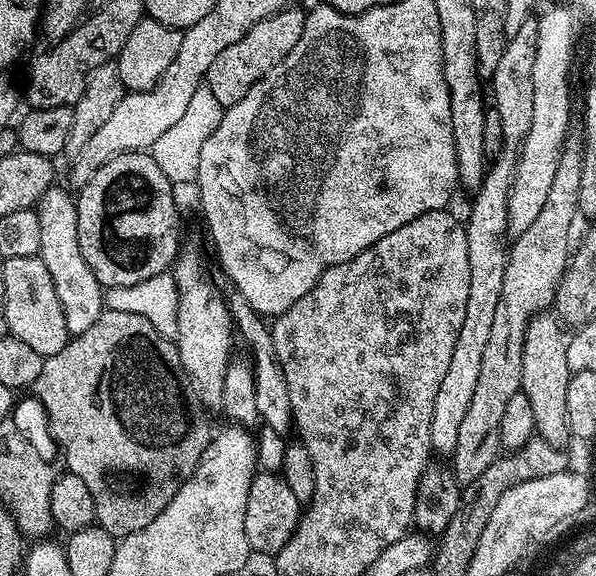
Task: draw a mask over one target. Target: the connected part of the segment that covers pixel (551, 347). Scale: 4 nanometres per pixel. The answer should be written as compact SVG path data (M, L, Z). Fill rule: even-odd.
M547 310L532 318L528 322L528 330L524 330L524 370L522 371L522 390L528 394L528 402L532 402L532 418L534 419L534 431L541 439L550 444L565 445L565 440L571 439L568 426L568 410L564 407L564 398L568 395L568 382L572 375L568 366L568 354L566 353L567 337L562 336L564 331L557 315Z

